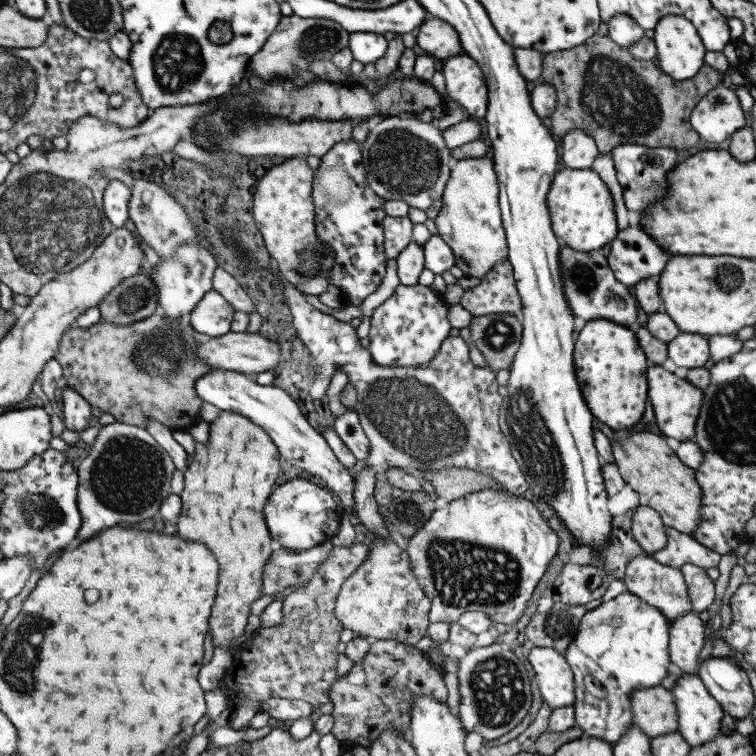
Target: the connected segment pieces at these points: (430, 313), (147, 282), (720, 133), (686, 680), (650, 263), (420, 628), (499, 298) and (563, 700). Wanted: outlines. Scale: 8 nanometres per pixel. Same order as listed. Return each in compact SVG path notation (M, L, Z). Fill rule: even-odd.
M397 285L393 293L382 304L372 310L368 331L369 358L379 366L427 366L427 362L435 356L441 342L449 336L449 320L447 320L449 304L444 298L432 293L428 286Z
M141 272L121 280L99 304L101 319L115 325L127 325L147 318L157 308L155 284Z
M719 84L709 90L690 112L690 127L707 143L721 143L744 128L745 112L735 91Z
M682 672L671 690L677 709L677 733L690 745L711 742L720 734L724 710L697 675Z
M632 221L625 229L617 231L617 234L610 241L609 254L607 254L606 260L613 277L617 281L621 282L625 286L632 287L637 282L645 280L645 278L651 278L656 280L665 262L670 259L669 252L662 250L649 233L643 231L641 225L637 225Z
M372 540L367 558L361 562L344 581L334 603L334 616L343 629L350 630L355 637L373 638L377 641L397 641L414 646L426 636L428 625L429 600L419 589L417 580L410 568L406 550L399 548L393 540Z
M507 259L495 264L480 278L477 286L462 294L458 303L472 316L499 312L515 316L521 310L521 299L512 274L511 263Z
M534 646L527 655L538 680L538 689L550 709L572 706L574 695L573 673L561 654L551 648Z

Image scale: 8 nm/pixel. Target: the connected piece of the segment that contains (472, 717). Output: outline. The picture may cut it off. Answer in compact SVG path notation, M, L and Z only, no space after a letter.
M491 643L488 646L465 650L465 656L458 660L456 665L459 667L456 674L460 695L457 716L466 733L475 732L481 735L483 740L491 741L516 728L531 704L529 676L523 668L523 662L519 662L517 656L504 644Z

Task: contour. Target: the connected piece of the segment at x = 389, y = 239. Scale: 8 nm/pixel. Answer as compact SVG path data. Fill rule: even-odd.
M385 215L381 222L384 238L384 254L387 259L396 259L397 254L412 242L412 222L406 216L392 217Z

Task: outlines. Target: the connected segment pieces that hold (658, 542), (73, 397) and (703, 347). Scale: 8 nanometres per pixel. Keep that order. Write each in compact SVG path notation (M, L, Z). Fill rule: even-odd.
M638 505L634 509L630 529L635 542L644 554L653 553L665 547L665 526L659 518L659 513L652 508Z
M63 388L61 407L56 409L61 415L63 426L78 434L93 422L90 404L72 388Z
M679 333L669 344L666 343L667 356L675 366L681 368L702 367L708 358L708 342L700 334Z

